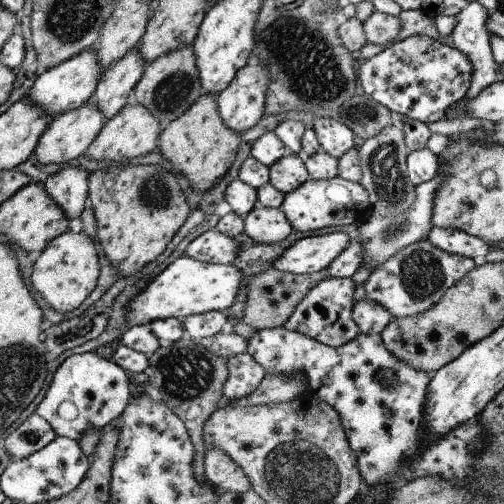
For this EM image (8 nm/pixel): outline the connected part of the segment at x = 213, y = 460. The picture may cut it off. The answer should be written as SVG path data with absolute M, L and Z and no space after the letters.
M207 449L203 456L206 482L217 491L242 494L250 490L249 480L241 468L220 449Z

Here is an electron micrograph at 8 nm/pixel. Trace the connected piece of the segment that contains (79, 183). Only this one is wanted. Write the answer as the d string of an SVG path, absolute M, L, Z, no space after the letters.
M60 166L56 174L50 175L43 185L44 192L54 201L54 204L64 213L65 219L71 221L80 217L88 199L88 175L78 167Z

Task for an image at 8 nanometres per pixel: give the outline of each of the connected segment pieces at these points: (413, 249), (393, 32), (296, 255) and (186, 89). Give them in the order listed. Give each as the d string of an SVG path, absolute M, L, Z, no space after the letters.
M424 239L405 246L381 267L371 271L363 288L366 298L380 305L391 318L409 317L425 313L438 304L443 294L475 266L473 260L438 250Z
M373 10L372 14L362 23L363 35L371 45L387 45L397 41L400 23L393 17Z
M333 232L324 236L309 236L289 246L272 267L295 275L312 274L327 269L348 246L351 234Z
M191 45L166 53L146 64L140 80L132 89L130 101L143 106L157 120L160 130L163 131L169 122L182 116L201 96L197 72Z

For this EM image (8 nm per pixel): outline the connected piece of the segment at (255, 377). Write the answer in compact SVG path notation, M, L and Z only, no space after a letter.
M246 353L227 359L228 378L222 389L223 399L231 402L248 396L257 389L265 371Z

